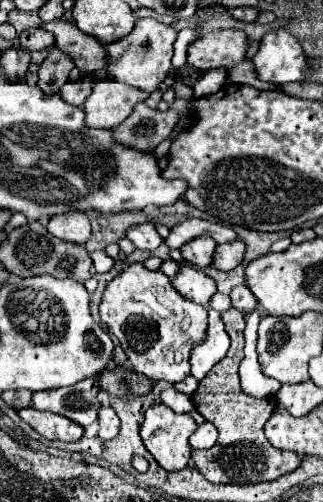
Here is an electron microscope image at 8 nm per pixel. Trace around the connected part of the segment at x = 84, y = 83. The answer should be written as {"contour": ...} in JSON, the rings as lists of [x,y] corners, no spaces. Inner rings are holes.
{"contour":[[[84,75],[84,77],[82,77],[80,81],[76,81],[76,83],[68,81],[68,83],[64,83],[64,85],[60,87],[60,97],[62,97],[66,103],[70,103],[70,105],[78,105],[78,107],[80,107],[80,105],[84,105],[86,97],[90,95],[94,81],[96,81],[94,75]]]}

